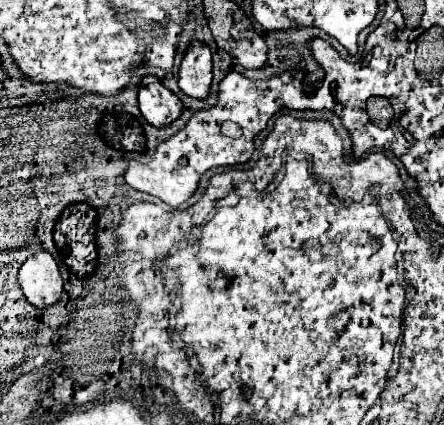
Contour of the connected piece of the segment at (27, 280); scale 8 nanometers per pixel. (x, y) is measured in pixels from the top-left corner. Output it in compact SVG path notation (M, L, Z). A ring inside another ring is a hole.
M47 251L27 257L19 269L19 285L27 301L39 309L59 301L63 293L63 279L57 259Z

